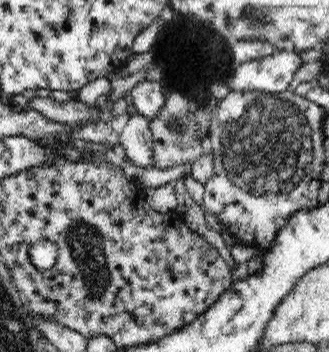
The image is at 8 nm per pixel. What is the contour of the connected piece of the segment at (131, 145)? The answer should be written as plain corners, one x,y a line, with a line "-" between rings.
137,112
129,117
120,135
124,154
133,164
143,168
155,168
149,124
149,119

